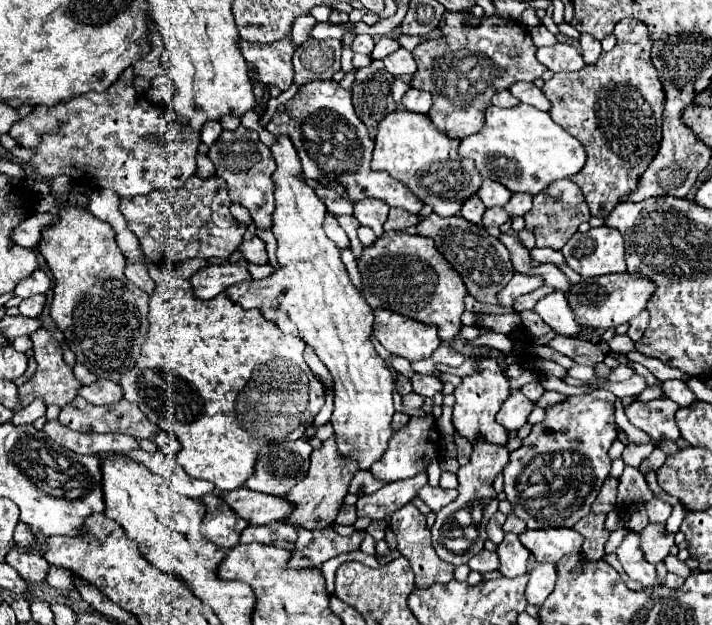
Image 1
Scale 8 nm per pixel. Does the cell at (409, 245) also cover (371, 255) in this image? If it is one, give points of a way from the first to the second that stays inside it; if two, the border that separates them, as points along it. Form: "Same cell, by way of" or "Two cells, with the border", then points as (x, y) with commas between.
Same cell, by way of (390, 253)

